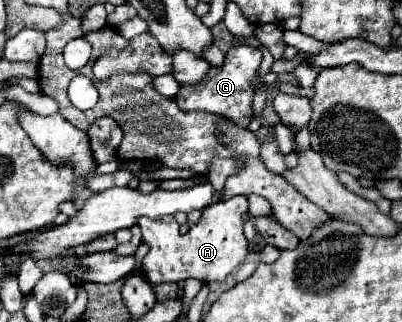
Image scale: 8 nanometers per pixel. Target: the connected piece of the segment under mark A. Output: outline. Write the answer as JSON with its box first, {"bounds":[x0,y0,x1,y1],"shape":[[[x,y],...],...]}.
{"bounds":[137,195,247,285],"shape":[[[237,195],[227,201],[213,203],[203,211],[199,223],[195,223],[185,235],[179,233],[179,223],[173,215],[159,219],[141,217],[137,221],[143,243],[149,245],[147,255],[141,261],[141,273],[151,285],[177,283],[185,279],[199,279],[203,283],[223,281],[233,269],[237,269],[247,257],[247,239],[243,235],[243,215],[247,213],[247,197]]]}

